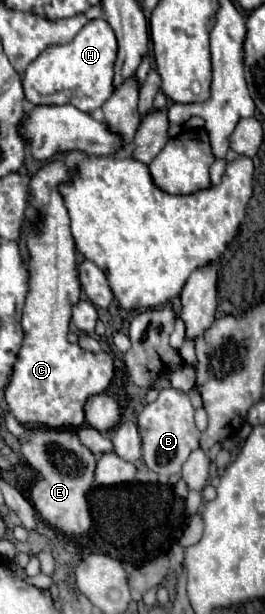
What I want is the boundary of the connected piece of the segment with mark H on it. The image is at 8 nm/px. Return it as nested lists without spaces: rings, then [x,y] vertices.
[[[106,19],[88,21],[70,43],[50,45],[26,69],[22,85],[24,95],[34,105],[64,105],[70,103],[86,113],[104,105],[112,95],[114,61],[116,61],[116,35]]]

